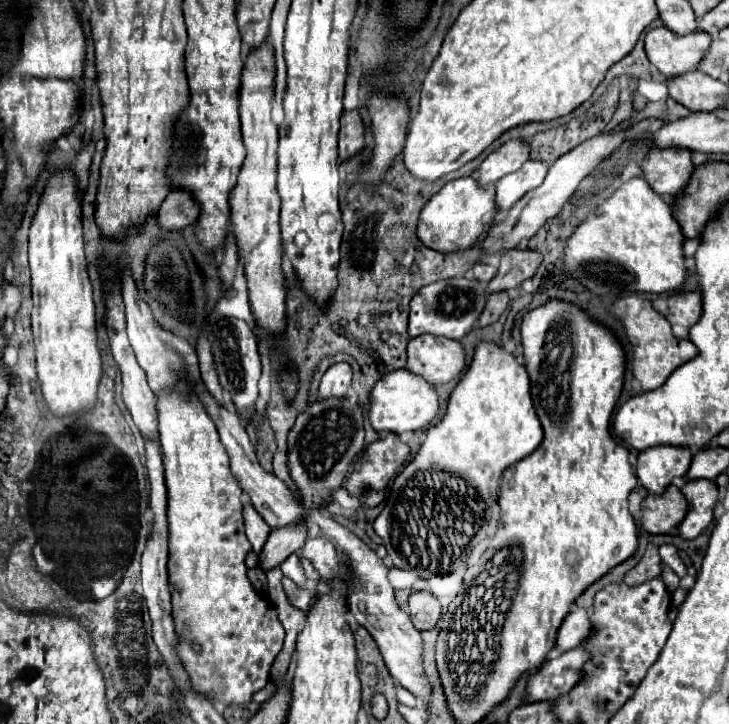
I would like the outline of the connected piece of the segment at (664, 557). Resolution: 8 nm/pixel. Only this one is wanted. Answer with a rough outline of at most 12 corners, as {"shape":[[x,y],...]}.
{"shape":[[671,544],[659,547],[662,562],[679,578],[687,574],[678,549]]}

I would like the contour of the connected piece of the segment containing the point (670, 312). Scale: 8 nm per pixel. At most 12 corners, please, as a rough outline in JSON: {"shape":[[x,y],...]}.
{"shape":[[698,292],[658,296],[652,304],[670,320],[678,338],[688,338],[702,316]]}

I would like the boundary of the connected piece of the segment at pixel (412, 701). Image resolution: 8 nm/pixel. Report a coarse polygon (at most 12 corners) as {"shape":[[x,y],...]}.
{"shape":[[398,681],[397,688],[398,701],[409,707],[416,705],[416,697]]}

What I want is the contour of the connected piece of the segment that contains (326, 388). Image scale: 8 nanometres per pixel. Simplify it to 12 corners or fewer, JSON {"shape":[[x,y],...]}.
{"shape":[[348,362],[332,364],[320,382],[320,398],[346,396]]}

